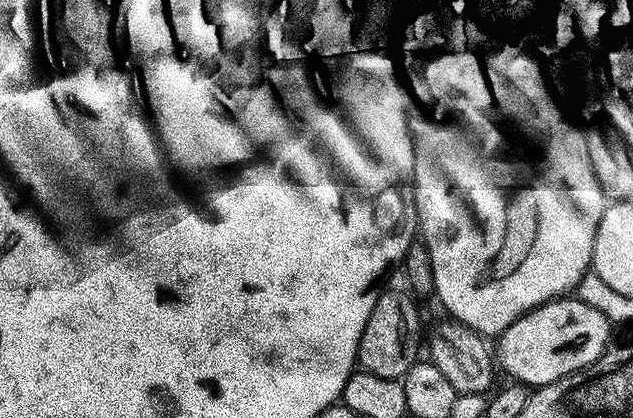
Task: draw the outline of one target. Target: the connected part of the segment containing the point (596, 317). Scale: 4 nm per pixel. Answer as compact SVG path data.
M576 297L557 298L525 313L504 332L498 334L497 347L495 345L497 361L500 368L503 367L504 371L512 376L512 380L524 386L552 385L559 378L568 377L596 362L610 344L609 329L611 329L611 323L602 312L596 311Z

